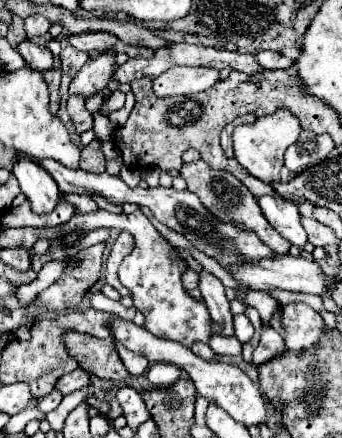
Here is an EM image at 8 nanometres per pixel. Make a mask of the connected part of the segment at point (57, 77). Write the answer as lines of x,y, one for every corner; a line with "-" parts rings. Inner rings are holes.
53,68
53,70
43,72
43,78
45,78
47,86
49,86
49,96
51,96
49,108
51,108
51,114
55,116
57,110
59,110
59,84
61,84
61,72
59,72
59,68

